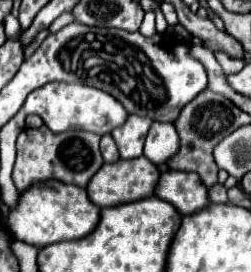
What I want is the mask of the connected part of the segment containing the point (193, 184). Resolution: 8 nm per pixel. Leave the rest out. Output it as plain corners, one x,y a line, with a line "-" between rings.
187,171
163,173
159,179
159,185
155,187
155,195
175,205
175,209
181,215
193,215
205,209
207,205
211,205
209,191
201,183
199,175
187,173

